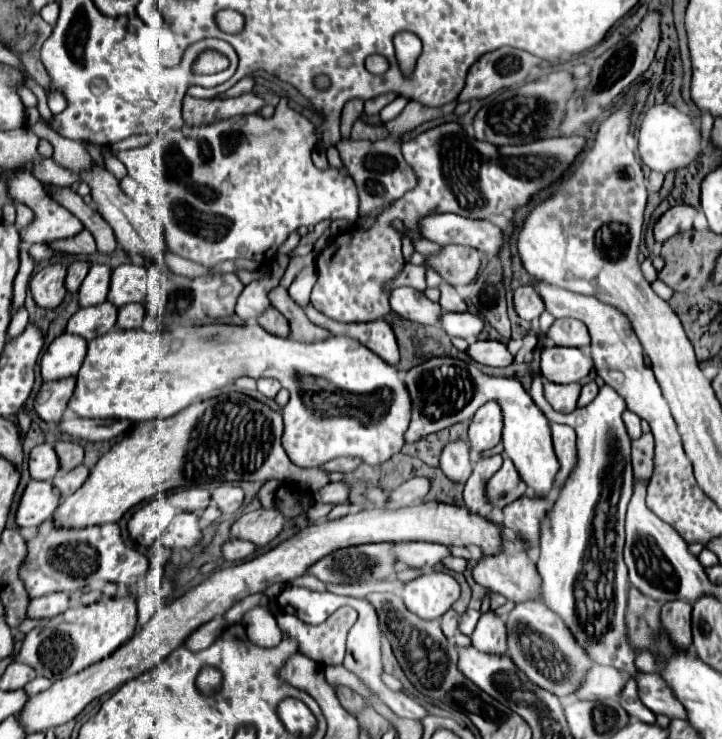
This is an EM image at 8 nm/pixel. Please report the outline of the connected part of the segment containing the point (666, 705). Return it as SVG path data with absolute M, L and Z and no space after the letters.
M640 672L636 676L636 682L638 682L640 700L654 714L666 714L668 718L686 718L684 706L676 702L676 696L672 694L672 690L668 690L668 684L664 682L664 678L660 678L658 674Z

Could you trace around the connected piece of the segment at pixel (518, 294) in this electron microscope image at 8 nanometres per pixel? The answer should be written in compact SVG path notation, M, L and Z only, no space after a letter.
M520 286L514 292L514 308L520 318L532 322L544 312L544 300L540 298L540 294L536 294L532 286Z

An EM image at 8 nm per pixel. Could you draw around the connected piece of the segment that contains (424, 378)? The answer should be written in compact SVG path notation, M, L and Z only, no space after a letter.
M438 356L406 372L404 384L408 386L412 396L412 422L404 434L406 444L412 444L444 428L450 428L458 422L464 422L472 418L482 404L486 404L488 400L496 400L500 402L504 414L504 432L502 432L504 452L514 462L528 490L532 490L534 494L550 494L560 464L552 448L548 418L540 412L540 408L534 404L530 394L522 388L522 384L516 378L490 376L480 372L476 366L472 368L470 366L472 364L450 356Z

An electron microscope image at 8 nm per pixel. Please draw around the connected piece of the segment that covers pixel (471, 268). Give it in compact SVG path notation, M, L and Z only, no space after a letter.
M444 246L442 254L428 256L428 266L432 266L450 286L468 286L476 280L480 270L480 254L468 246Z

